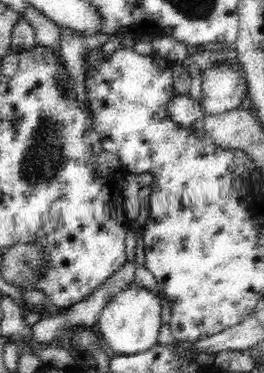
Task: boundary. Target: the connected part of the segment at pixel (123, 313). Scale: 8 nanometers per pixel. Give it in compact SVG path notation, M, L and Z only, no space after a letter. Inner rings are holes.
M130 283L129 286L113 293L113 297L109 297L109 301L105 301L105 307L101 309L96 329L102 337L102 342L116 355L131 356L141 353L145 349L151 349L157 344L160 323L161 302L159 296L143 286Z

